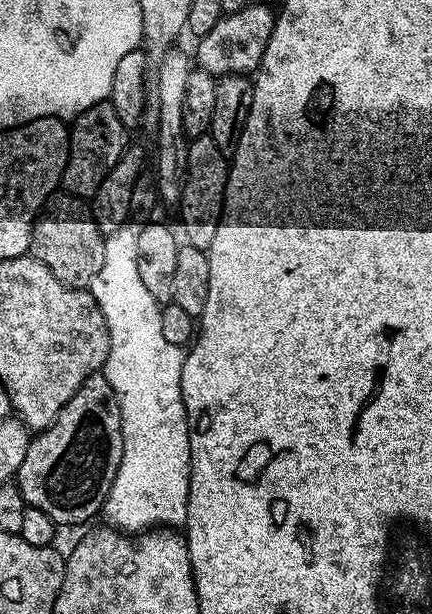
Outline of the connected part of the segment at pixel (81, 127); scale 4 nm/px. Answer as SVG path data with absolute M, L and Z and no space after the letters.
M109 103L93 105L79 117L73 118L70 129L70 154L62 172L61 188L72 197L93 198L100 183L104 183L108 171L116 167L118 160L126 152L128 148L126 133L128 133L127 125L120 119L120 115L116 115L114 106Z

